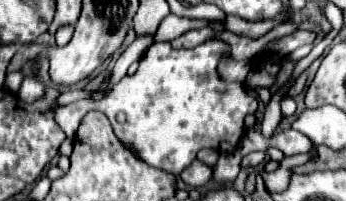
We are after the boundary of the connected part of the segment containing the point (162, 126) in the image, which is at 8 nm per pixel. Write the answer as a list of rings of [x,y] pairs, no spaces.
[[[207,40],[205,44],[199,44],[189,50],[185,50],[185,48],[175,50],[165,42],[163,44],[155,42],[143,54],[143,58],[139,62],[139,70],[133,76],[125,76],[103,100],[91,102],[89,98],[85,98],[85,100],[67,104],[67,106],[59,106],[55,120],[63,128],[63,132],[69,138],[73,138],[81,118],[89,110],[101,110],[109,118],[117,138],[125,144],[131,144],[149,166],[155,166],[155,168],[161,168],[165,172],[179,176],[179,172],[195,160],[195,154],[201,148],[233,152],[243,136],[243,118],[257,110],[257,104],[259,104],[257,98],[249,96],[241,84],[223,82],[215,72],[217,62],[227,48],[229,46],[219,40]]]

